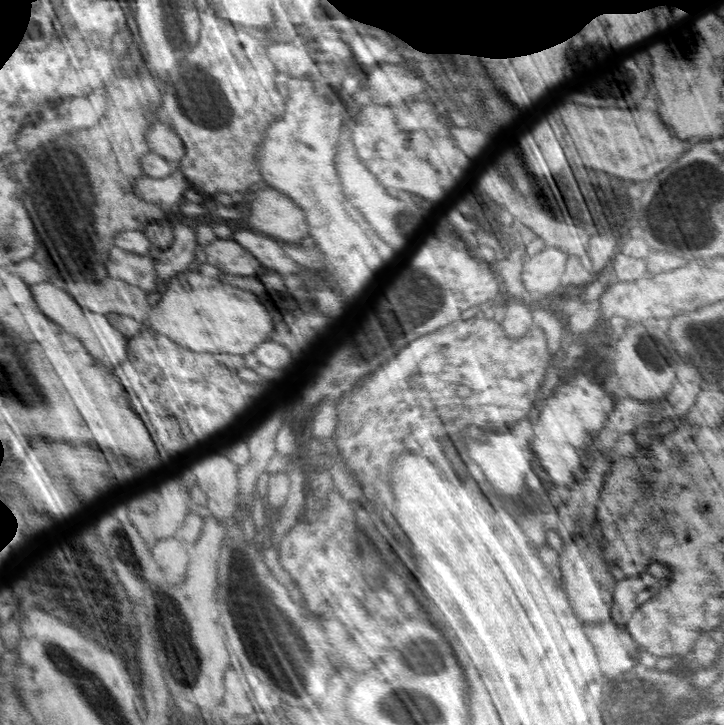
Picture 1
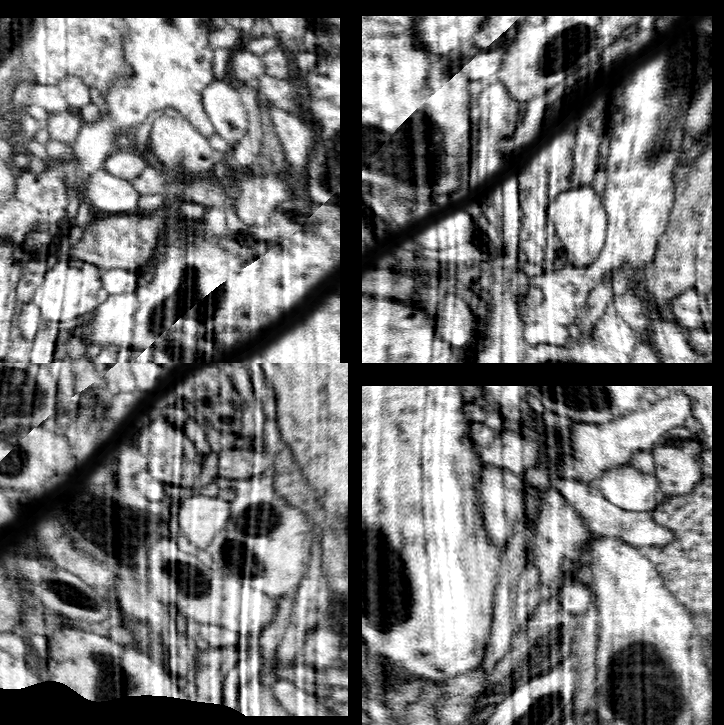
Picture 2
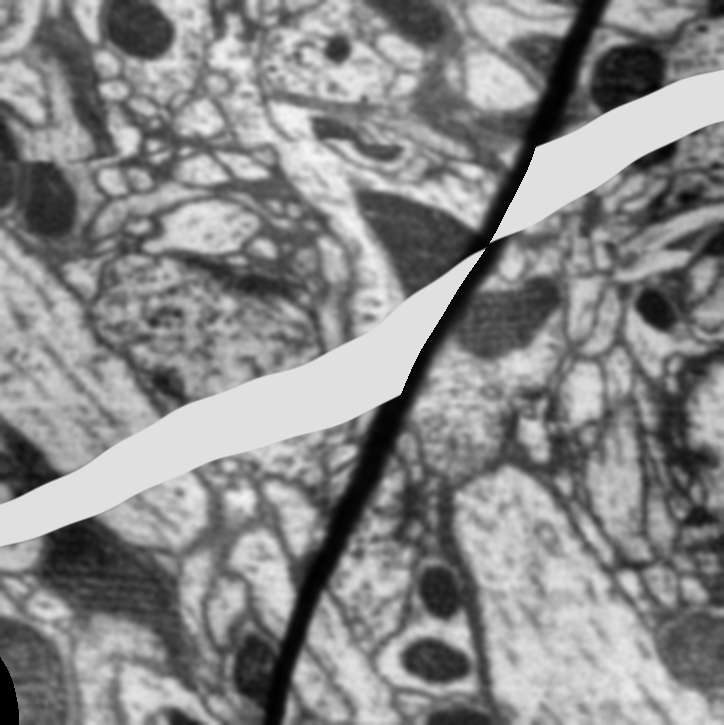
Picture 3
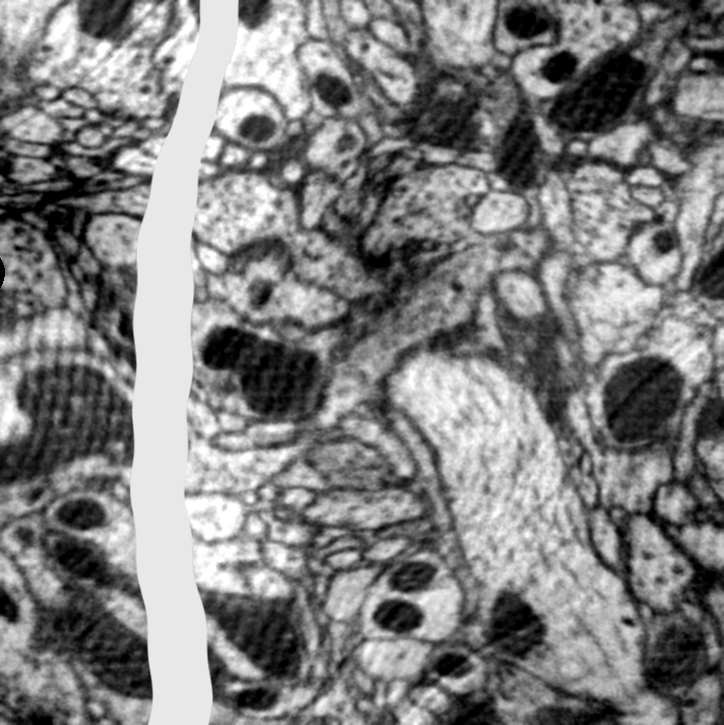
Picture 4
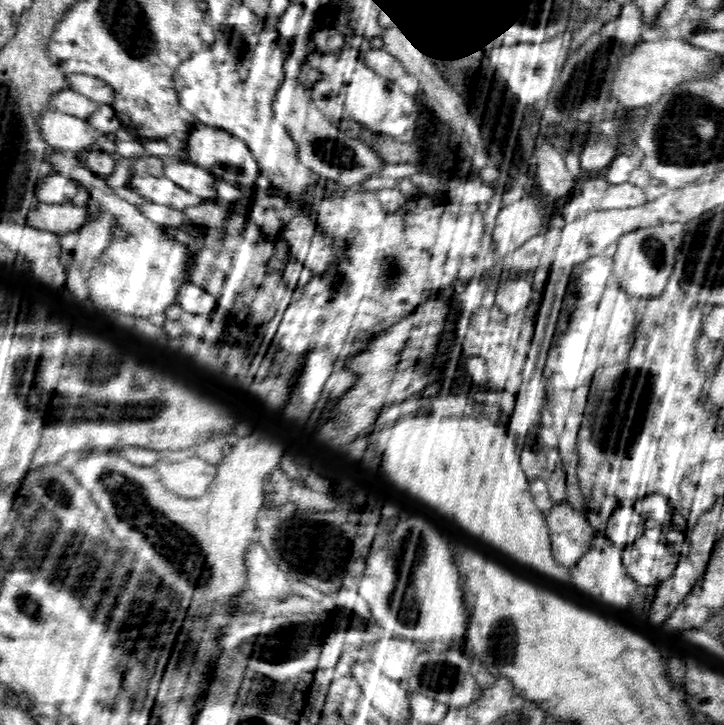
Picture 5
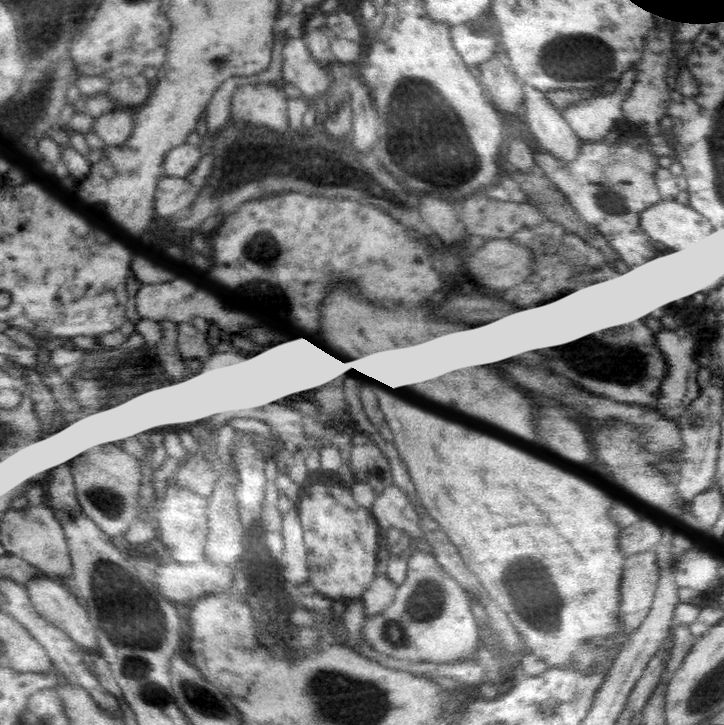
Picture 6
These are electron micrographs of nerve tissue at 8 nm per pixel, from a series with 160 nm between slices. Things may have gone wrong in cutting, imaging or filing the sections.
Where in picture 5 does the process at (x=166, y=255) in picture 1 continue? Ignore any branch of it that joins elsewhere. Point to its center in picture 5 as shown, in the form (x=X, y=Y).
(x=78, y=252)

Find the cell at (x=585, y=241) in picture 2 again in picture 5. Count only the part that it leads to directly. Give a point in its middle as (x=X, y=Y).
(x=643, y=259)

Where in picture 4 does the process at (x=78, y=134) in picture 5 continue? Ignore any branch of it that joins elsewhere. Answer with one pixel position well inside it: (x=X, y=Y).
(x=30, y=126)

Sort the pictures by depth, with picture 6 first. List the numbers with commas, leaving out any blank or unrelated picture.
6, 2, 4, 5, 1, 3

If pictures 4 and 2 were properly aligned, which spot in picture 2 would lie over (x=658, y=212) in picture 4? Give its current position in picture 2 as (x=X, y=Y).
(x=590, y=193)

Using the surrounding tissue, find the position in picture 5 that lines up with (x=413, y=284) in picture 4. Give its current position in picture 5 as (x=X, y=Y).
(x=420, y=324)

